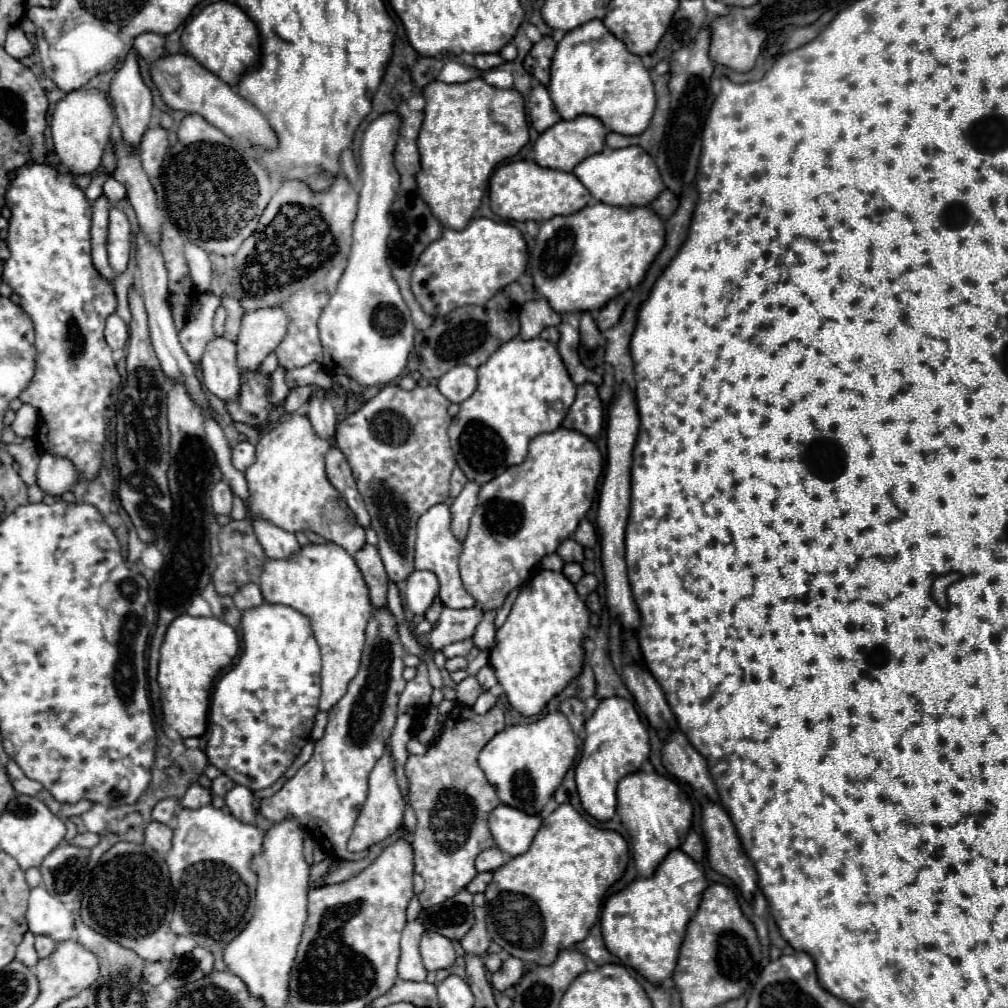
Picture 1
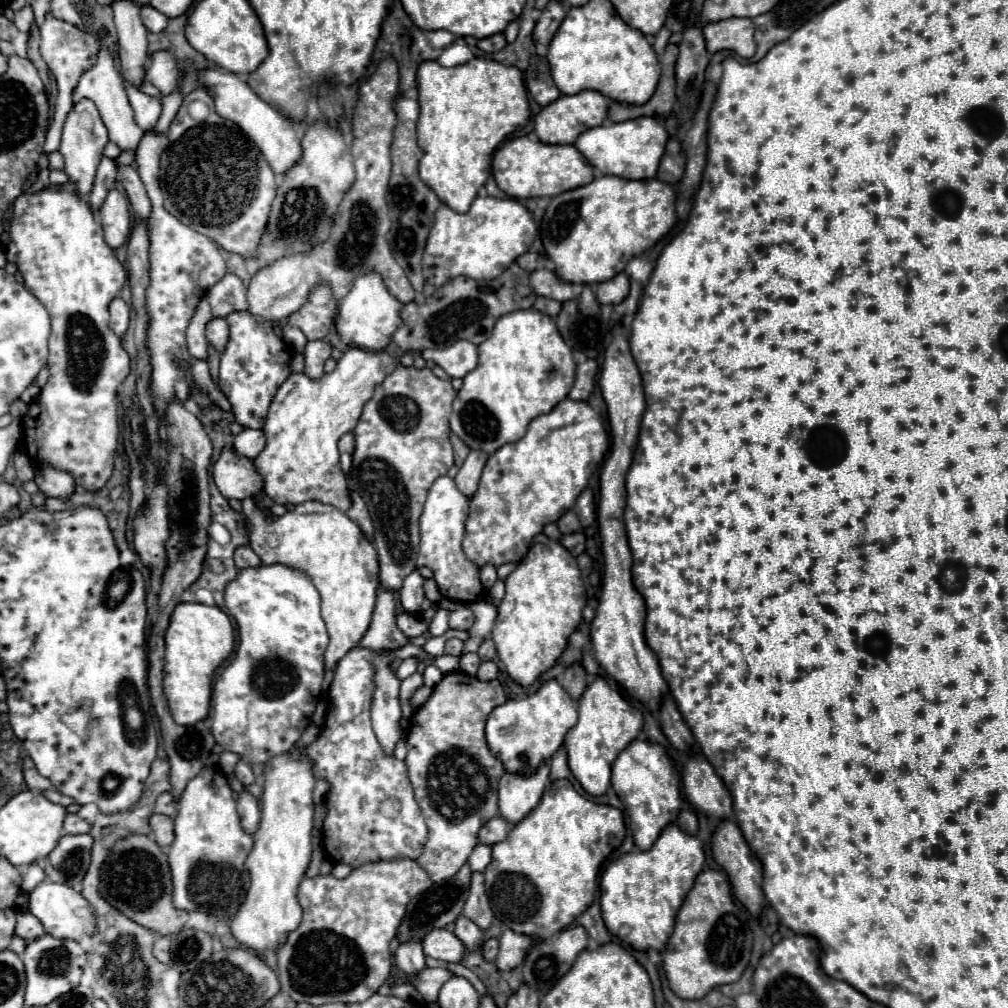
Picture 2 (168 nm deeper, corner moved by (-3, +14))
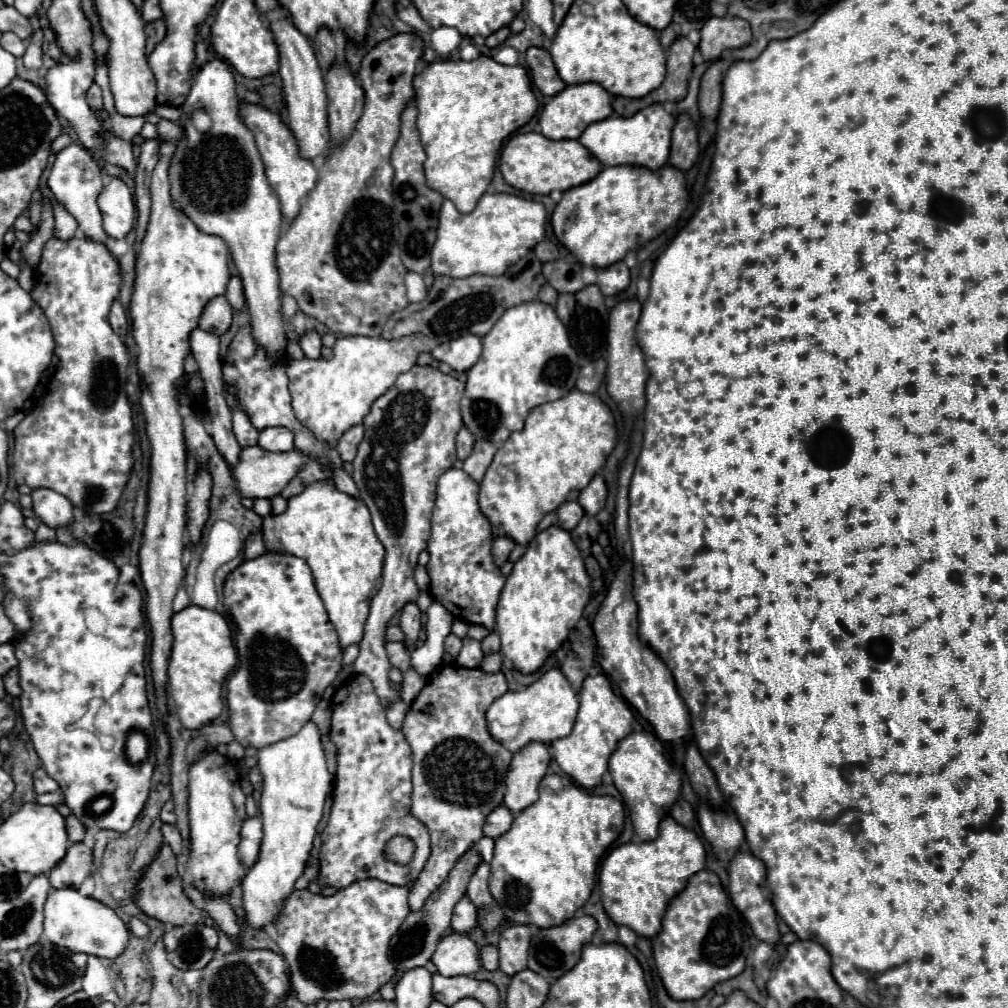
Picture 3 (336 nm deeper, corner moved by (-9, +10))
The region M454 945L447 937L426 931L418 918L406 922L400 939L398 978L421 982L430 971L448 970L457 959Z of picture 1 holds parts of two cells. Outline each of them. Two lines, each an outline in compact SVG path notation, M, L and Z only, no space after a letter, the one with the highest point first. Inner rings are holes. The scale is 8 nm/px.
M420 919L406 922L400 939L398 978L404 981L426 981L426 971L420 954L420 940L426 932Z
M426 931L420 940L420 954L426 971L448 970L457 959L454 945L447 937Z

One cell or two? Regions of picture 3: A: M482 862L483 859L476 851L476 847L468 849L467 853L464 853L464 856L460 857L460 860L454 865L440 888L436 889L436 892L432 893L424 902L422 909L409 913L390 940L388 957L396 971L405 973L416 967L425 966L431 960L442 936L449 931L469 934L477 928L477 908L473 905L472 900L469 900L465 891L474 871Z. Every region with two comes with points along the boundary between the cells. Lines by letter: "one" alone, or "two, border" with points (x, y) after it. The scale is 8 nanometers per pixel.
A: two, border (465, 894), (453, 907), (450, 919), (451, 930)

